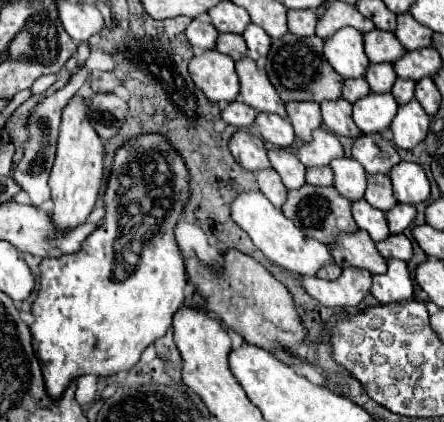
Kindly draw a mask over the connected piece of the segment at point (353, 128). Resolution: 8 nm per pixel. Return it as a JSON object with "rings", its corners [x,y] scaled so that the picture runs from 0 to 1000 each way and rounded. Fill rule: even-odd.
{"rings":[[[775,232],[757,242],[725,242],[725,284],[730,299],[752,313],[757,322],[779,322],[779,327],[802,327],[811,322],[811,303],[793,284],[793,246],[779,242]]]}

